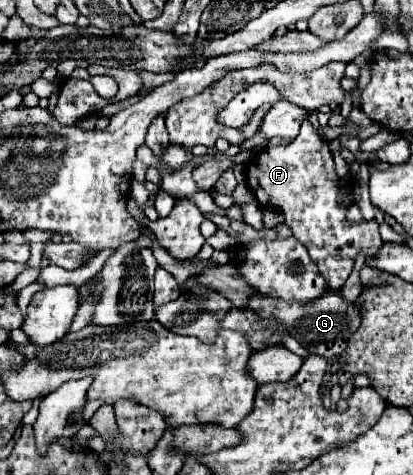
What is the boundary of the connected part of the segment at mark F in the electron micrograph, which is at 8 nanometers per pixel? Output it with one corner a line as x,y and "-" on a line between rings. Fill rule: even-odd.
307,118
291,144
267,148
255,156
247,166
247,184
253,188
261,206
277,208
285,216
285,224
309,250
311,260
319,266
321,276
333,290
345,284
357,254
365,252
365,256
371,258
383,246
377,220
363,220
357,224
347,220
349,206
343,204
343,196
349,192
349,186
337,176
331,150

